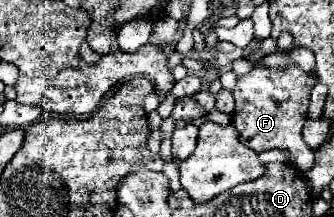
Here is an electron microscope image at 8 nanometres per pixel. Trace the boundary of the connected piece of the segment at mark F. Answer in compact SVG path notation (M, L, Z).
M298 66L286 70L254 68L250 74L240 76L234 88L236 110L232 116L232 124L238 130L238 140L254 152L268 148L288 150L292 154L292 162L296 162L300 170L314 166L314 152L302 138L302 126L308 114L308 96L312 90L306 86L308 76L310 72L302 72Z

